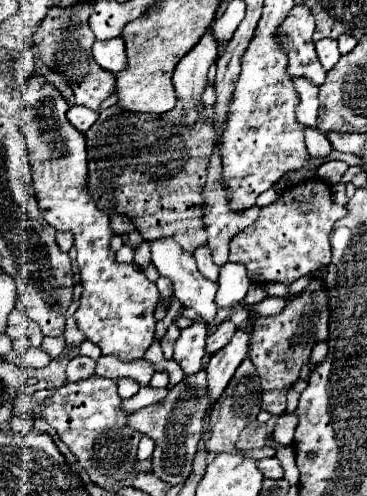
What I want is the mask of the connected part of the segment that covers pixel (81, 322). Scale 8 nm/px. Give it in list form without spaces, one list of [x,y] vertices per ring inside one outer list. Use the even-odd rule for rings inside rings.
[[[40,74],[30,78],[30,82],[24,88],[24,102],[20,106],[18,126],[28,144],[28,156],[30,156],[30,168],[32,168],[38,206],[44,220],[48,220],[56,230],[70,230],[74,234],[74,246],[78,250],[76,262],[80,268],[82,284],[84,284],[80,308],[76,310],[78,328],[86,334],[90,342],[100,346],[102,354],[112,354],[112,356],[118,356],[120,360],[138,360],[154,342],[154,326],[156,326],[154,308],[160,300],[160,294],[156,284],[144,276],[142,268],[138,268],[136,264],[118,264],[114,260],[114,252],[110,252],[110,238],[112,238],[110,220],[102,210],[96,208],[94,200],[86,192],[86,140],[84,140],[84,134],[78,132],[66,120],[68,108],[70,104],[64,100],[60,90],[54,88],[54,84],[46,82],[46,78],[42,78]]]

